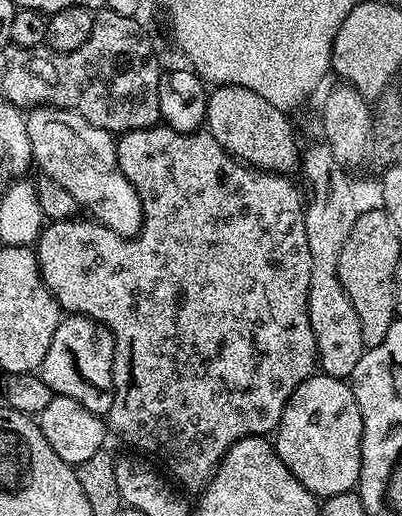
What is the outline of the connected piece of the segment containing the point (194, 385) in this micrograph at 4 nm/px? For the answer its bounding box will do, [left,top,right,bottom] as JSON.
[36,124,319,492]

